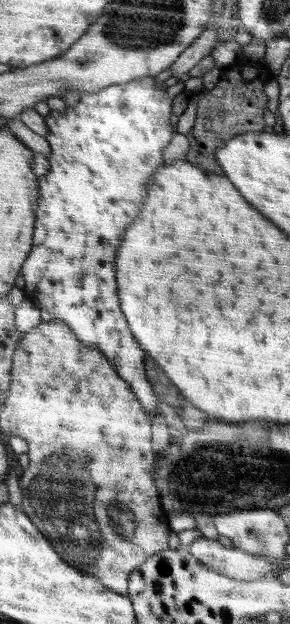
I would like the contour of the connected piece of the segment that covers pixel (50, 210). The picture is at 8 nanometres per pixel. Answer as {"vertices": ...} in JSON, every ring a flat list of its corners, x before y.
{"vertices":[[152,76,86,92,80,98,76,106,66,108,64,115,51,110,49,116,44,118,49,131,45,139,51,149,47,160,52,170,39,177,33,247,21,269,25,279,22,291,27,296,33,296,45,311,50,312,51,318,67,323,83,344,98,348,118,375,131,386,135,398,151,420,159,403,146,377,144,360,147,354,132,335,121,310,115,264,105,262,115,262,117,246,121,244,127,226,137,216,139,204,143,204,147,186,151,184,151,174,163,166,163,149,169,145,175,132,172,100,167,96,166,87]]}

